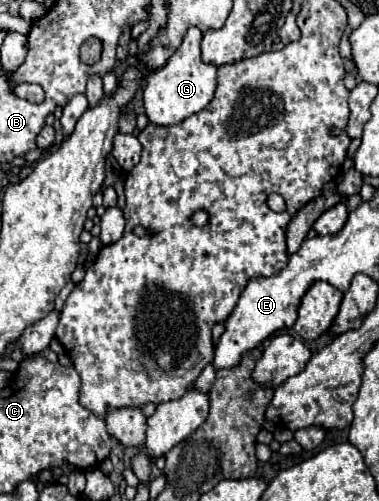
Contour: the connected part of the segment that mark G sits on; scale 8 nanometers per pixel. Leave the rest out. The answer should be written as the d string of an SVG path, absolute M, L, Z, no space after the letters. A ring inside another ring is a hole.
M188 28L182 44L172 52L164 66L156 68L144 88L144 108L152 124L172 126L184 122L188 116L204 110L216 92L216 66L202 62L200 58L202 32L198 28Z

